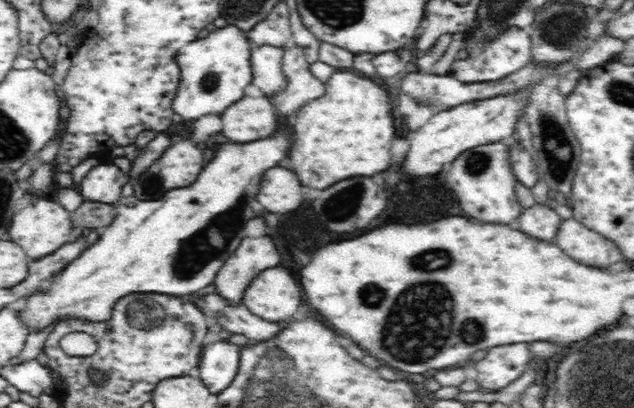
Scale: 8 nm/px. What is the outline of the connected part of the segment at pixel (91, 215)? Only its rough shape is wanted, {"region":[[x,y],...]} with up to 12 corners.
{"region":[[85,201],[70,212],[73,226],[110,226],[116,204]]}

